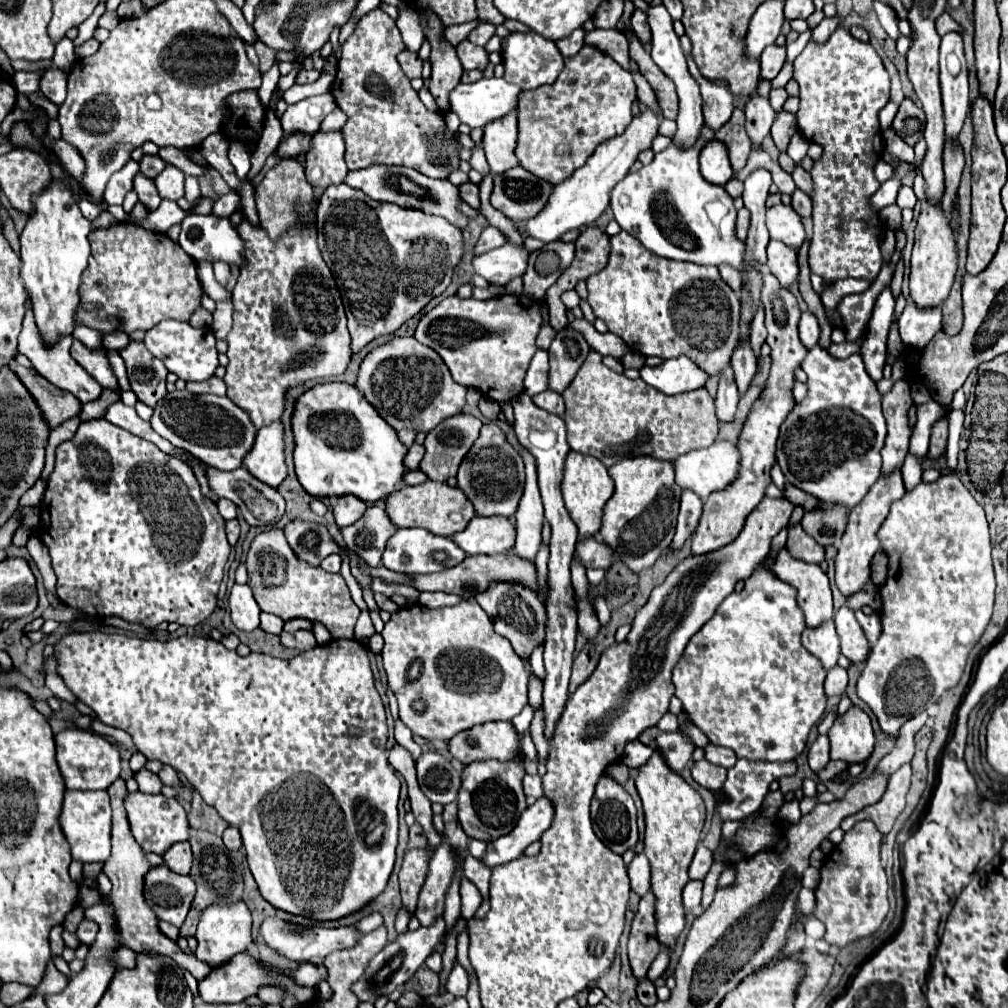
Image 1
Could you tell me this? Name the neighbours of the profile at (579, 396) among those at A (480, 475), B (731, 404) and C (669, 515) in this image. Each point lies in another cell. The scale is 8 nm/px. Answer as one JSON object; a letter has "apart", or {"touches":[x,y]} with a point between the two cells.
{"A":"apart","B":{"touches":[714,410]},"C":{"touches":[639,455]}}

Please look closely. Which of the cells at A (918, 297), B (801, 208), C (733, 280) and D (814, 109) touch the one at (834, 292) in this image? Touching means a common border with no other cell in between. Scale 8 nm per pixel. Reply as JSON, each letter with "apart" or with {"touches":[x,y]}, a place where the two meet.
{"A":"apart","B":"apart","C":"apart","D":{"touches":[850,277]}}

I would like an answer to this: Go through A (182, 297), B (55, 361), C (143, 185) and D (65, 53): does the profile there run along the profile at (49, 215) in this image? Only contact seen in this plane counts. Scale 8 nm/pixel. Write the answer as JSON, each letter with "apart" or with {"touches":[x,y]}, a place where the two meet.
{"A":{"touches":[81,277]},"B":{"touches":[39,333]},"C":"apart","D":"apart"}

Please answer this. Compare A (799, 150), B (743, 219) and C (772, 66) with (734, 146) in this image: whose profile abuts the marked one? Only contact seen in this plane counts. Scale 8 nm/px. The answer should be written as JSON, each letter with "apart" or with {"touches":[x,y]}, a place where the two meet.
{"A":"apart","B":"apart","C":"apart"}

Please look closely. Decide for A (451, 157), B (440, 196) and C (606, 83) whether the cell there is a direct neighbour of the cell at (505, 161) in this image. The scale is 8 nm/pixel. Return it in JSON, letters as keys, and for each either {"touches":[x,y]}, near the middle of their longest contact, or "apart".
{"A":"apart","B":"apart","C":{"touches":[517,139]}}

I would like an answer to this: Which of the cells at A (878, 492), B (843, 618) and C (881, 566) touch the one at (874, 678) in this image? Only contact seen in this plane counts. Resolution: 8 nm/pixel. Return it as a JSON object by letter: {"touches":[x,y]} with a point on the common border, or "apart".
{"A":{"touches":[885,519]},"B":{"touches":[868,656]},"C":{"touches":[887,569]}}

